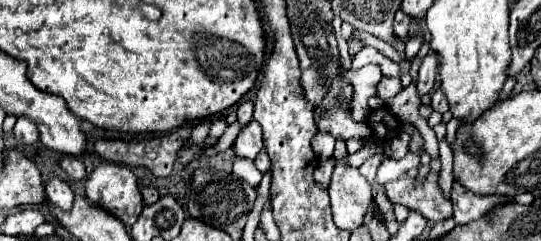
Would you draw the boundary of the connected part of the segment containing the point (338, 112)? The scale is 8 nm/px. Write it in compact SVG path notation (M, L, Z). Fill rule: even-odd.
M335 76L331 80L331 88L323 96L323 100L317 104L317 108L323 108L325 112L315 120L319 132L327 132L333 138L349 140L355 136L371 136L371 126L367 122L355 122L349 110L349 102L353 98L353 86L349 80Z

